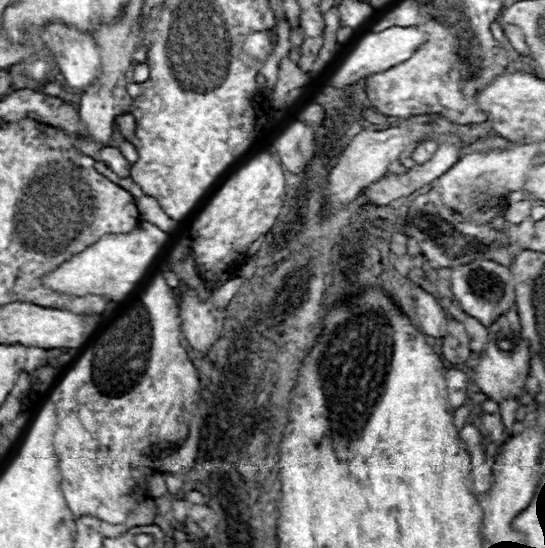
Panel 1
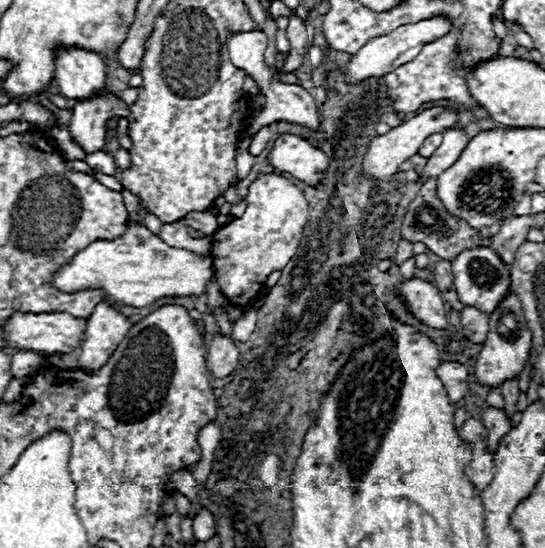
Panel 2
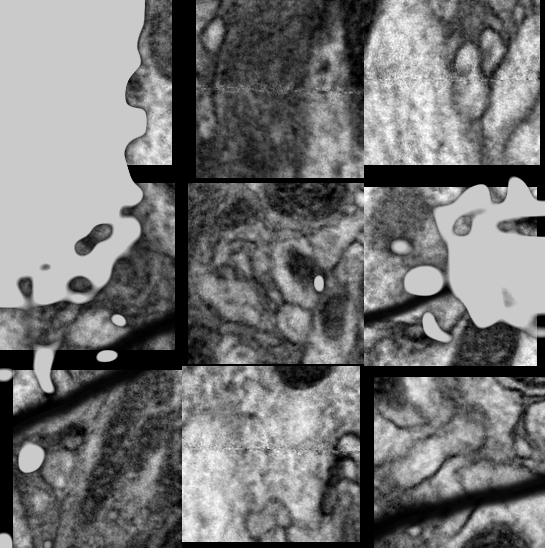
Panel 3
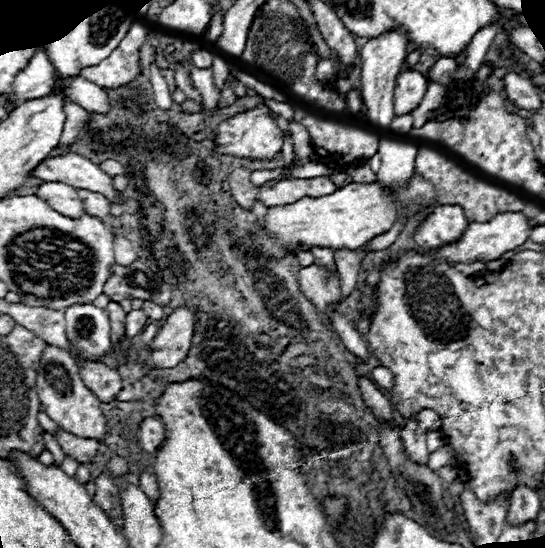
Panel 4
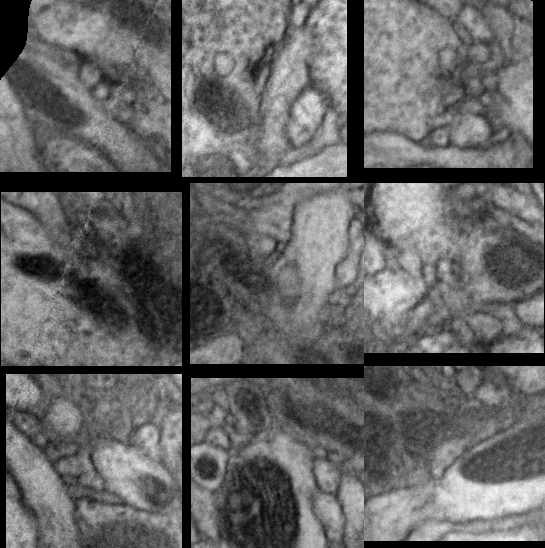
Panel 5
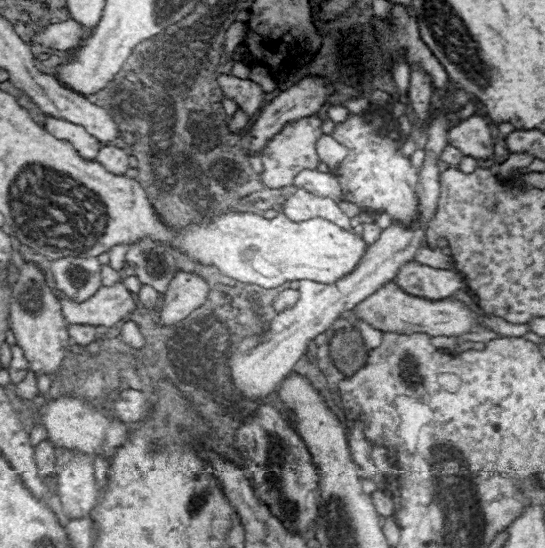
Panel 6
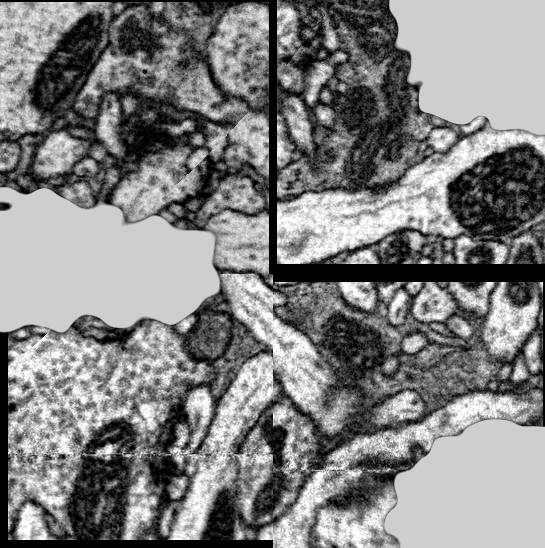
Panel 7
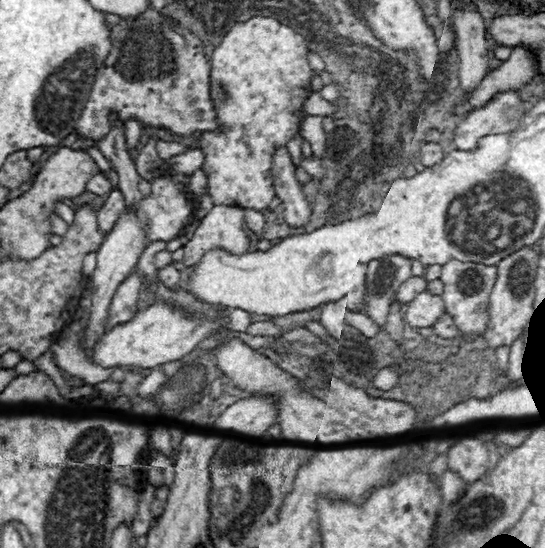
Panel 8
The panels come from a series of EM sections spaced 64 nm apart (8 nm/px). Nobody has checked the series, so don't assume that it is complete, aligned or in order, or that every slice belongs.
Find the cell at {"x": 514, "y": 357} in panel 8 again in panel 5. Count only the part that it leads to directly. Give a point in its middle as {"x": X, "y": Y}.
{"x": 69, "y": 467}

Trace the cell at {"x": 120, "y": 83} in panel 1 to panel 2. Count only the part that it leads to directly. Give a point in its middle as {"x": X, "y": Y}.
{"x": 87, "y": 127}

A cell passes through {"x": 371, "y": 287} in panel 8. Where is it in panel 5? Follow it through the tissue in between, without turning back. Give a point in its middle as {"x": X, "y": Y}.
{"x": 246, "y": 402}

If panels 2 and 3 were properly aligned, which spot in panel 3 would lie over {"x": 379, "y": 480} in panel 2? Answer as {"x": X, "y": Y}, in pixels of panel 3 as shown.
{"x": 367, "y": 72}

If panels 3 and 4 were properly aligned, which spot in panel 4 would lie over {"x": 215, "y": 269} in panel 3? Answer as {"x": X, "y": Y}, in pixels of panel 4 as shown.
{"x": 161, "y": 318}

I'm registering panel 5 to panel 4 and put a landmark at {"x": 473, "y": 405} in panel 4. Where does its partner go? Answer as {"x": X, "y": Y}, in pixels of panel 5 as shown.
{"x": 141, "y": 54}

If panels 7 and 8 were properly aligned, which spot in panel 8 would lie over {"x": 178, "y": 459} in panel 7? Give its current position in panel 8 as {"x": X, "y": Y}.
{"x": 158, "y": 472}

